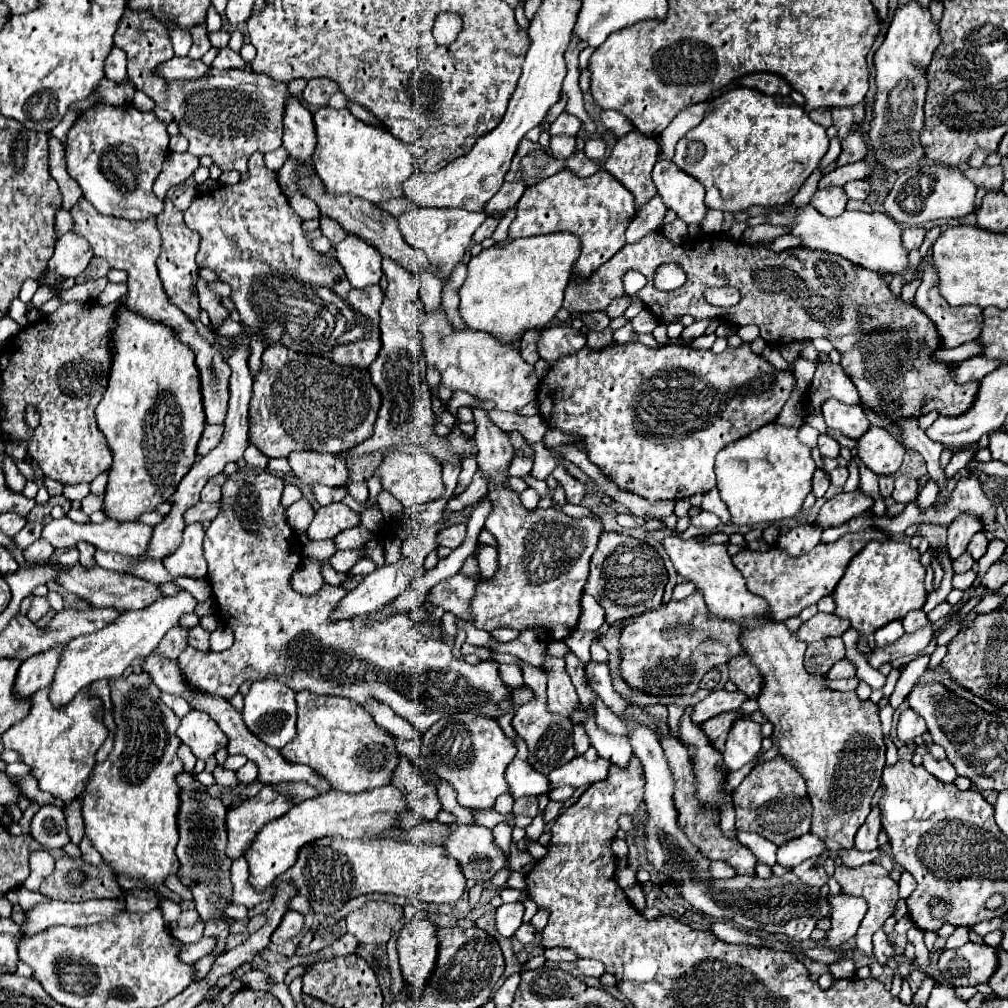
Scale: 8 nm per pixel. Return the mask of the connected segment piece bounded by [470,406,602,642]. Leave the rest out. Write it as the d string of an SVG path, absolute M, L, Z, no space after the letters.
M472 406L472 414L474 414L474 424L476 424L476 434L474 434L474 442L478 446L478 468L490 476L490 484L488 484L488 494L486 498L494 502L494 508L486 520L486 530L490 534L496 536L498 540L498 558L500 558L500 568L494 574L492 580L484 580L480 578L478 582L478 590L476 596L470 604L472 616L474 616L474 626L480 630L494 630L500 626L506 628L514 628L514 630L524 630L524 628L532 628L536 632L536 638L540 642L552 642L556 640L564 640L564 636L568 636L572 630L576 628L580 612L582 612L582 586L588 578L588 570L590 570L590 560L592 554L596 550L598 538L602 534L602 522L596 516L582 516L582 518L570 518L564 512L556 510L556 508L536 508L536 510L526 510L518 498L516 492L512 492L510 488L506 488L508 480L508 466L510 460L514 456L512 444L508 440L508 434L502 432L488 416L488 412L480 406Z

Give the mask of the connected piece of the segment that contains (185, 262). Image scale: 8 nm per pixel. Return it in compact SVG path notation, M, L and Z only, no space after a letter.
M166 198L164 200L164 212L156 216L156 226L162 234L162 252L156 260L158 274L162 278L162 284L166 288L166 294L170 296L170 302L176 304L190 320L196 320L200 314L198 306L198 294L196 294L196 274L198 274L198 264L196 264L196 252L198 252L198 234L190 232L182 220L182 212L174 208L174 204Z

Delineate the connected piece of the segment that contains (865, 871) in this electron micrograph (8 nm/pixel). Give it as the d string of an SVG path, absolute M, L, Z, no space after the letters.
M874 862L864 864L864 866L860 866L860 868L838 866L836 872L834 872L834 878L836 878L838 884L844 888L844 894L848 894L848 896L862 896L862 898L866 898L866 902L868 902L868 912L866 912L866 916L864 916L864 920L862 920L862 924L860 924L858 934L856 934L856 948L858 948L862 954L866 954L866 956L872 958L872 964L870 964L872 976L874 976L874 978L880 978L882 972L884 972L884 968L882 968L882 964L878 964L878 962L874 960L872 934L874 934L878 928L882 928L882 924L886 922L886 918L890 918L890 916L894 914L896 902L898 902L898 898L900 898L900 896L898 896L898 884L888 876L888 872L886 872L880 864L874 864Z

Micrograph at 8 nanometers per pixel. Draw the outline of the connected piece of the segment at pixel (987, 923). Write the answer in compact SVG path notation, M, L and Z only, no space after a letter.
M992 918L992 920L982 920L982 922L974 924L972 930L974 930L976 934L984 936L984 934L988 934L988 932L992 932L992 930L998 930L1000 926L1002 926L1002 918Z

